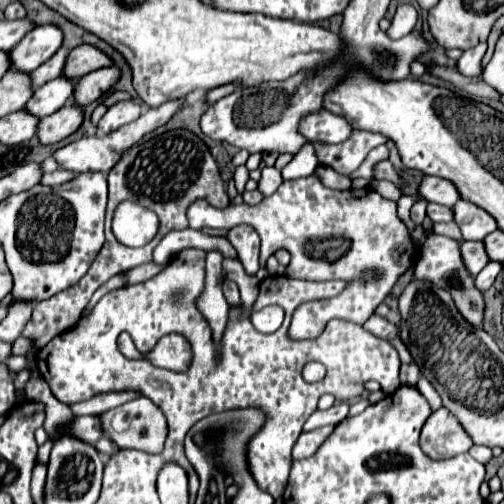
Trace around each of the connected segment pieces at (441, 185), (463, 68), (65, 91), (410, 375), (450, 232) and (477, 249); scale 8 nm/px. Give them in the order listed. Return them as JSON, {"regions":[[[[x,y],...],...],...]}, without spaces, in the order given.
{"regions":[[[[425,176],[419,184],[419,196],[425,198],[427,202],[435,202],[435,204],[443,204],[443,206],[453,206],[461,196],[455,192],[457,188],[443,180],[443,178],[435,178],[435,176]]],[[[481,42],[481,44],[465,50],[463,56],[461,56],[459,62],[457,62],[459,72],[461,72],[463,76],[481,76],[481,74],[483,74],[483,64],[481,64],[481,60],[483,60],[485,52],[487,52],[487,42]]],[[[59,76],[43,84],[41,88],[37,88],[33,92],[33,98],[29,98],[29,104],[25,106],[25,110],[37,118],[45,118],[57,112],[59,108],[63,108],[71,98],[71,94],[73,94],[73,84],[65,76]]],[[[411,362],[411,364],[403,364],[403,366],[401,366],[401,384],[415,386],[417,380],[419,380],[419,376],[421,376],[421,372],[419,372],[419,368],[417,368],[415,362]]],[[[437,222],[437,224],[433,224],[433,232],[435,232],[435,234],[449,236],[449,238],[459,240],[459,242],[463,240],[463,238],[461,238],[461,232],[459,232],[459,228],[457,228],[455,222]]],[[[461,242],[461,258],[471,276],[477,276],[477,272],[481,272],[481,268],[489,262],[483,242]]]]}

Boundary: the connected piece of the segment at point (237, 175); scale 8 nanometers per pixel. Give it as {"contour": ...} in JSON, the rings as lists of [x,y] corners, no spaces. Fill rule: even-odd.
{"contour":[[[244,165],[235,168],[233,180],[238,194],[242,194],[245,191],[245,185],[249,178],[249,171]]]}

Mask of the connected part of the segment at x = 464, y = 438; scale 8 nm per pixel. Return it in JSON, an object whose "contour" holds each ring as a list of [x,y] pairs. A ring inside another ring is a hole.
{"contour":[[[445,408],[435,410],[421,430],[421,450],[433,460],[467,452],[473,446],[473,440],[457,422],[459,420]]]}

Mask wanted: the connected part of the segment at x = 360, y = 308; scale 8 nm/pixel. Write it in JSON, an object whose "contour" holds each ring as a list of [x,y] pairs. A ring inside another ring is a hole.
{"contour":[[[311,174],[307,178],[299,180],[287,180],[283,182],[277,192],[261,204],[255,206],[229,206],[225,210],[217,210],[205,200],[195,200],[195,204],[189,204],[187,208],[187,220],[189,228],[201,230],[201,228],[230,230],[237,224],[237,218],[245,224],[251,224],[257,234],[261,236],[261,266],[265,266],[265,260],[275,254],[277,250],[287,250],[291,254],[291,262],[287,266],[287,276],[291,278],[303,278],[303,280],[345,280],[347,288],[339,294],[339,318],[349,320],[355,324],[363,324],[373,310],[383,302],[383,298],[391,292],[397,278],[413,266],[415,258],[415,244],[407,232],[407,226],[397,218],[397,204],[377,194],[373,188],[363,190],[331,190],[321,184],[321,180]],[[363,272],[375,272],[369,280],[363,280]]]}

